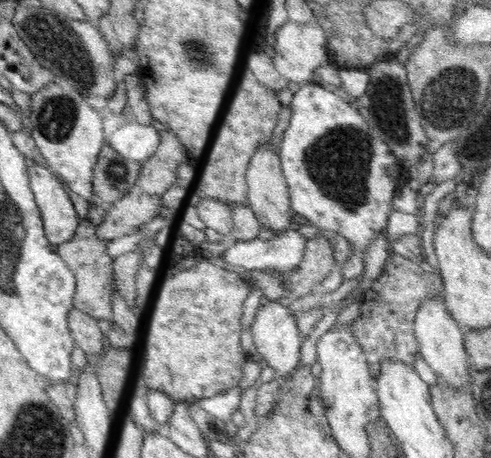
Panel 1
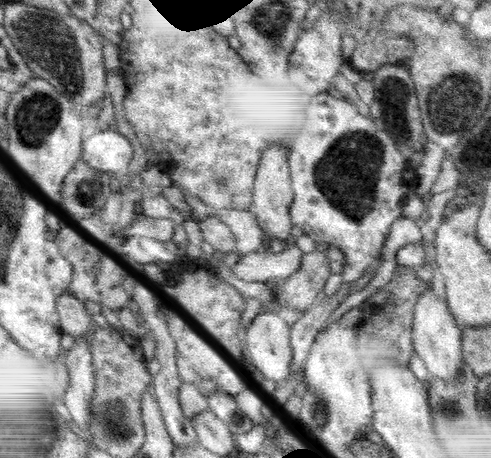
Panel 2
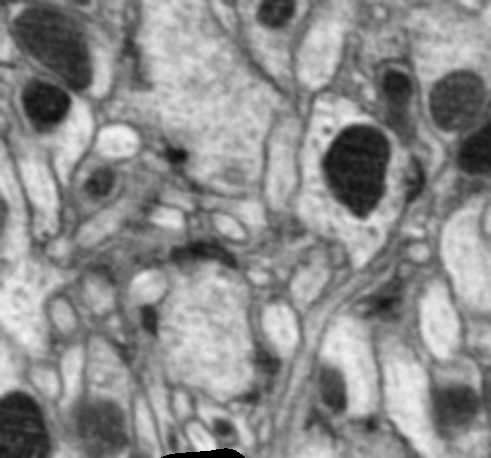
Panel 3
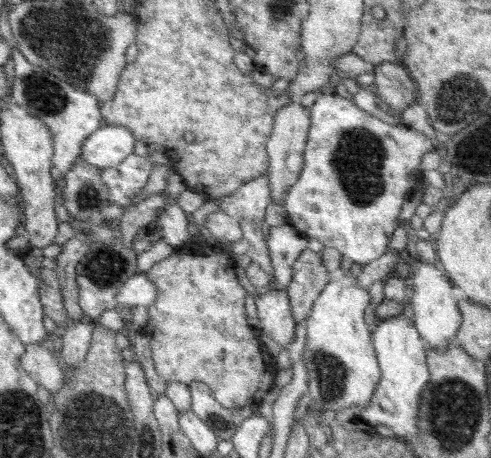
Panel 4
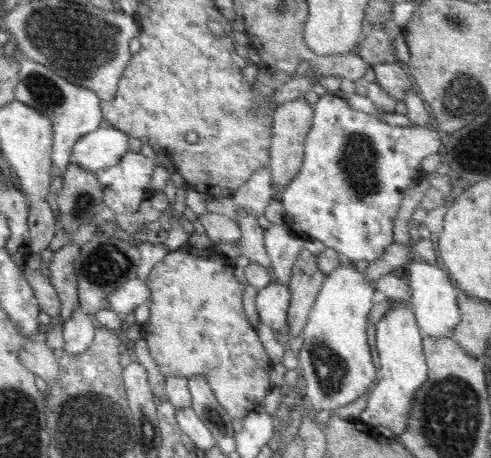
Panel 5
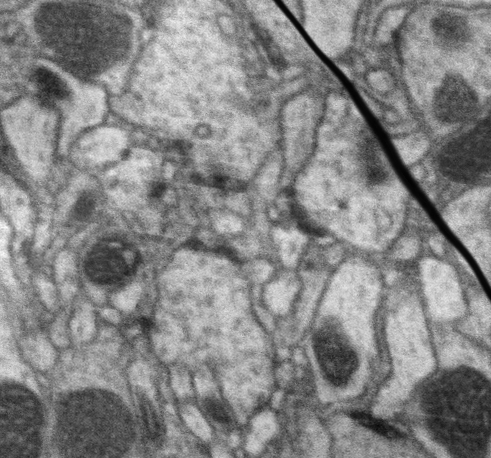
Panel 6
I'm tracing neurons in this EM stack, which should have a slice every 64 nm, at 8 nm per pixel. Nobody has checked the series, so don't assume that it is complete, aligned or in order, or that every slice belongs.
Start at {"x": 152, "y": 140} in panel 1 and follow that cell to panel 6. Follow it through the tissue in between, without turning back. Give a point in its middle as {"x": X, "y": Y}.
{"x": 104, "y": 145}

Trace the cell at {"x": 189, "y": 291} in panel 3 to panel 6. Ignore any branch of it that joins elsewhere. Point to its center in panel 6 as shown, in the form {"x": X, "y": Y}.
{"x": 205, "y": 315}

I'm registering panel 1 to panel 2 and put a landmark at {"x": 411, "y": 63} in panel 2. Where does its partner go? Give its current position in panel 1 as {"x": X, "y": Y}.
{"x": 407, "y": 57}

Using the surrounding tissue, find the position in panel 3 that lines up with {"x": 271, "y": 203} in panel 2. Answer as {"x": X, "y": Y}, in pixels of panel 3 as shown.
{"x": 279, "y": 196}

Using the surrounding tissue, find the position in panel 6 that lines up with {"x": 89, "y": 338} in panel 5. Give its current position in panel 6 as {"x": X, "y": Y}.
{"x": 93, "y": 335}

